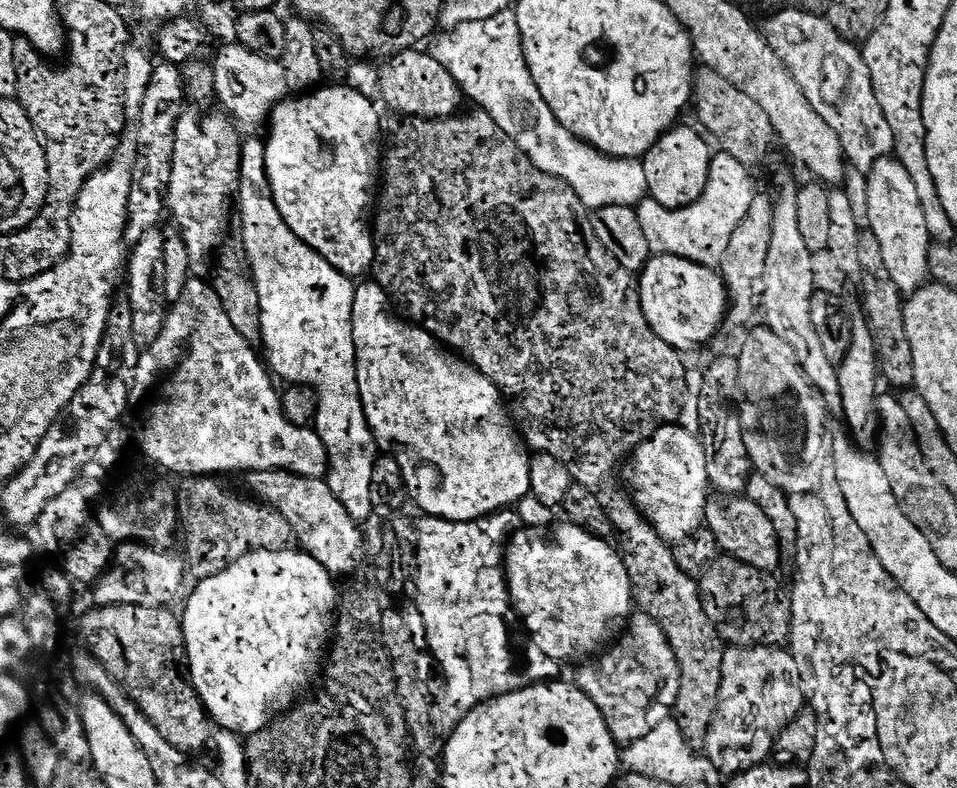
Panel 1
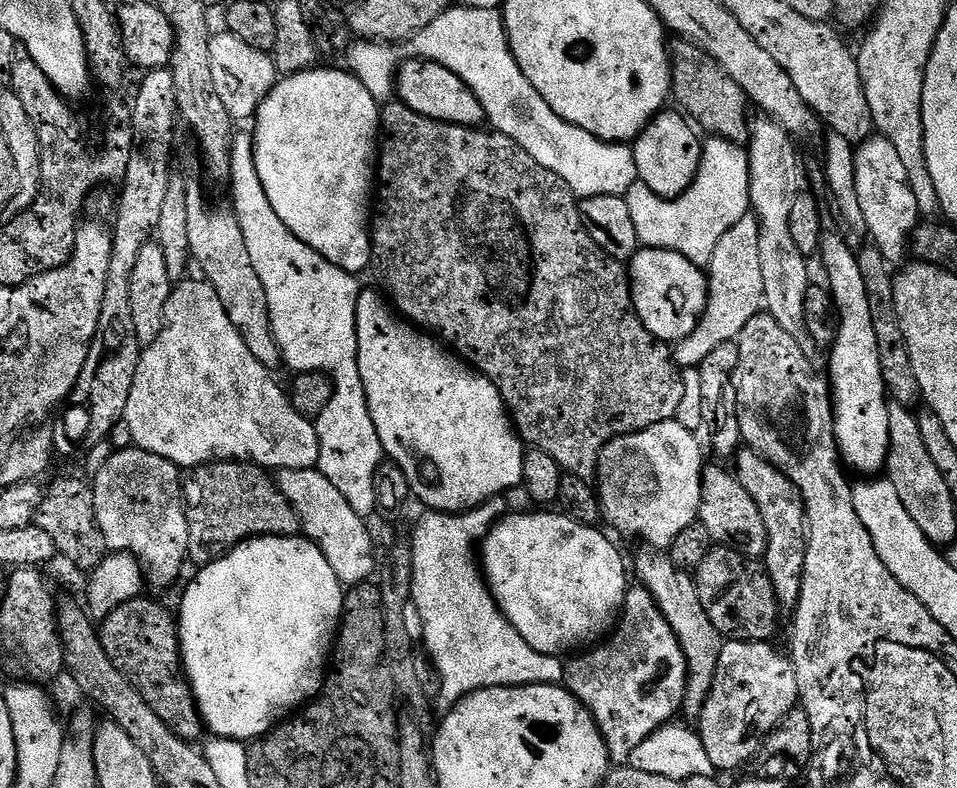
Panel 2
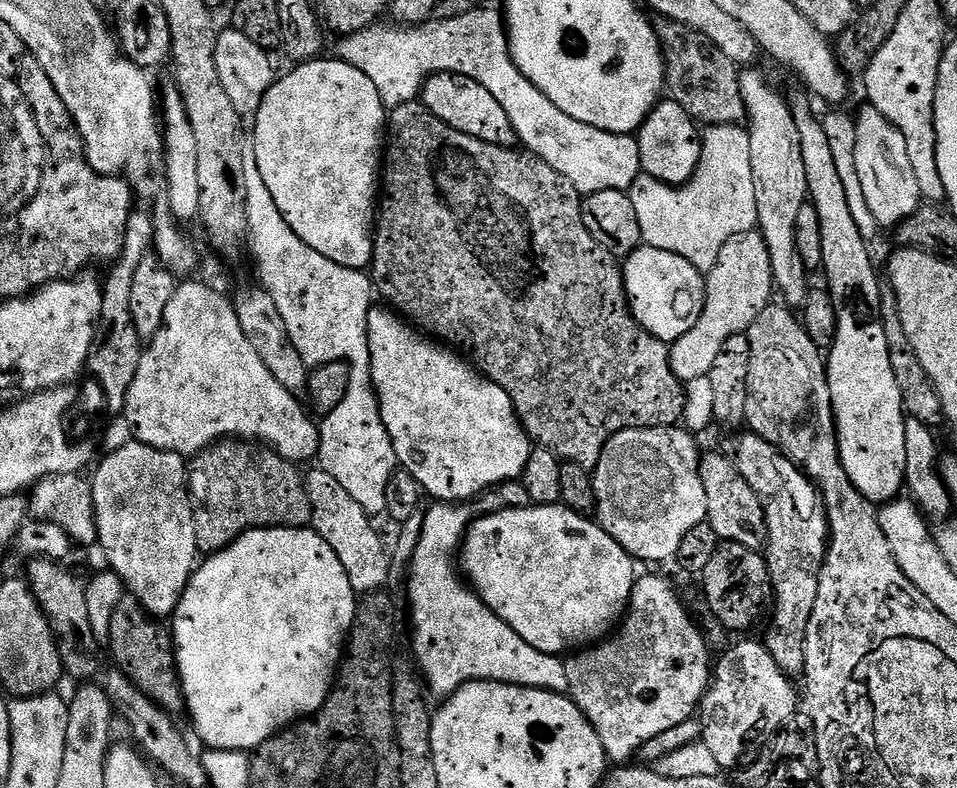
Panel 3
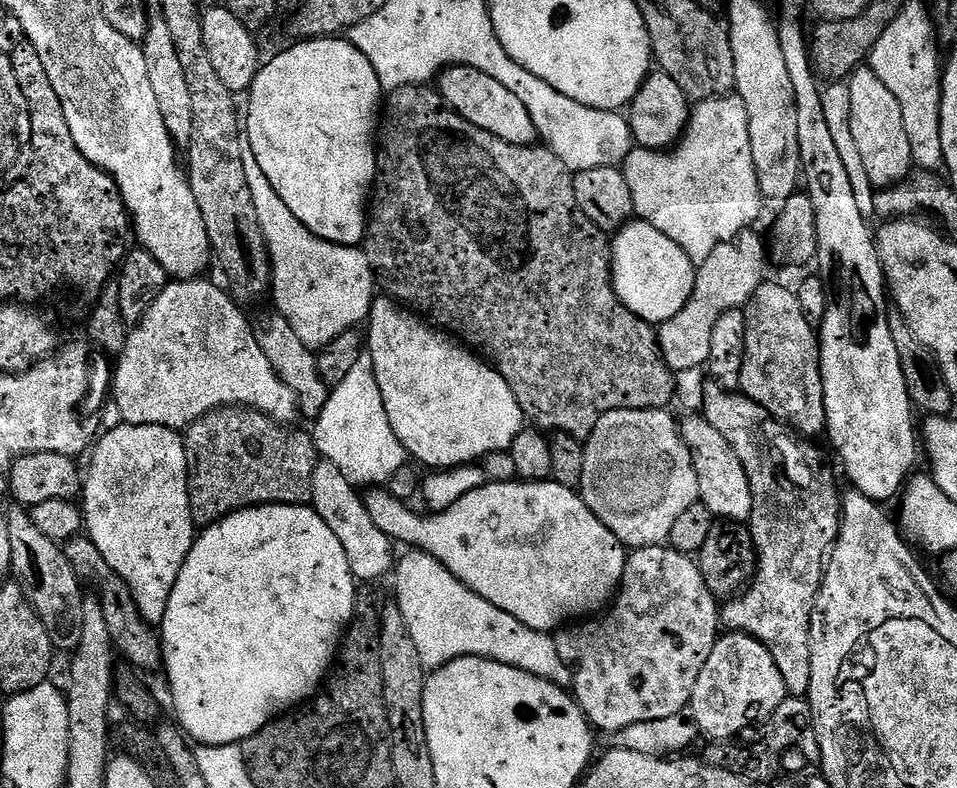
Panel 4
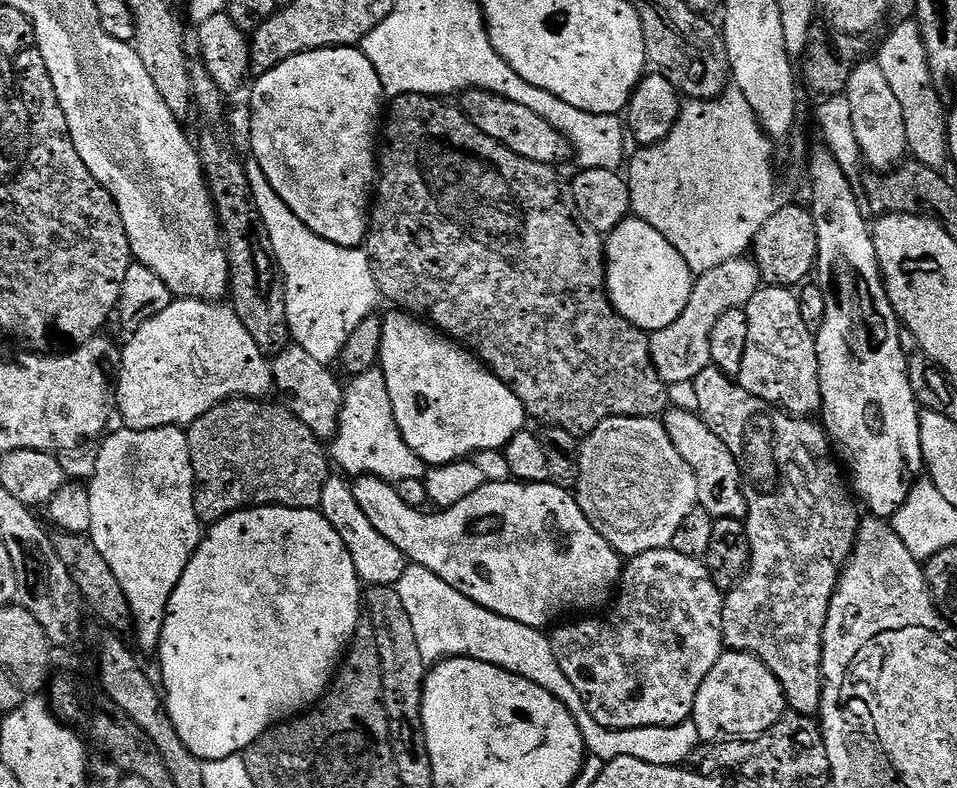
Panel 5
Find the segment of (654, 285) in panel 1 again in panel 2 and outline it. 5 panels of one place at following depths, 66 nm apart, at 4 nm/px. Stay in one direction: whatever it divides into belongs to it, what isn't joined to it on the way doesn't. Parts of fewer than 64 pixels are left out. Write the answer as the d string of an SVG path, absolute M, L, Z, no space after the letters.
M645 248L630 261L632 301L642 323L665 342L679 342L694 334L708 311L708 276L701 265L665 248Z

